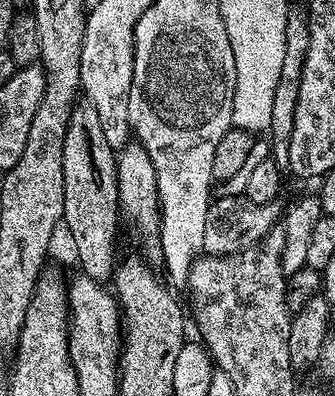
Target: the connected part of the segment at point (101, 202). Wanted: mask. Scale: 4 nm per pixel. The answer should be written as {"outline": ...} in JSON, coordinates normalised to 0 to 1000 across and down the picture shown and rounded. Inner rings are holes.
{"outline":[[[248,247],[215,268],[197,348],[185,359],[185,460],[191,462],[188,573],[203,573],[215,626],[227,634],[236,684],[275,707],[322,712],[337,705],[346,646],[346,581],[364,566],[352,449],[346,447],[349,386],[316,359],[293,285]]]}

